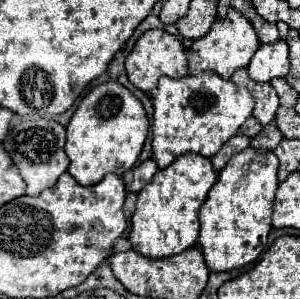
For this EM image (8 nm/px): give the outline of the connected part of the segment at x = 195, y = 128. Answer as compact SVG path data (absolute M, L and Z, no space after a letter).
M206 71L200 75L186 75L182 79L160 77L156 93L152 95L152 105L152 159L160 169L164 169L184 153L212 157L252 115L254 99L244 87L236 87L232 81Z

